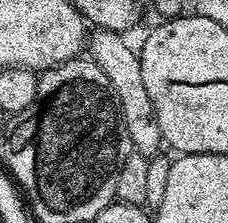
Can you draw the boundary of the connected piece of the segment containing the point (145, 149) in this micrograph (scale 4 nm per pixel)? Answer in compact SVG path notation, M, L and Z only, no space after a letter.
M97 28L93 33L87 40L87 52L99 70L107 74L107 82L111 82L113 92L117 95L117 104L121 108L121 117L125 119L132 151L141 152L148 158L156 157L162 151L163 141L153 113L151 94L147 94L147 85L143 83L140 55L125 41L126 37L122 33L103 28Z

